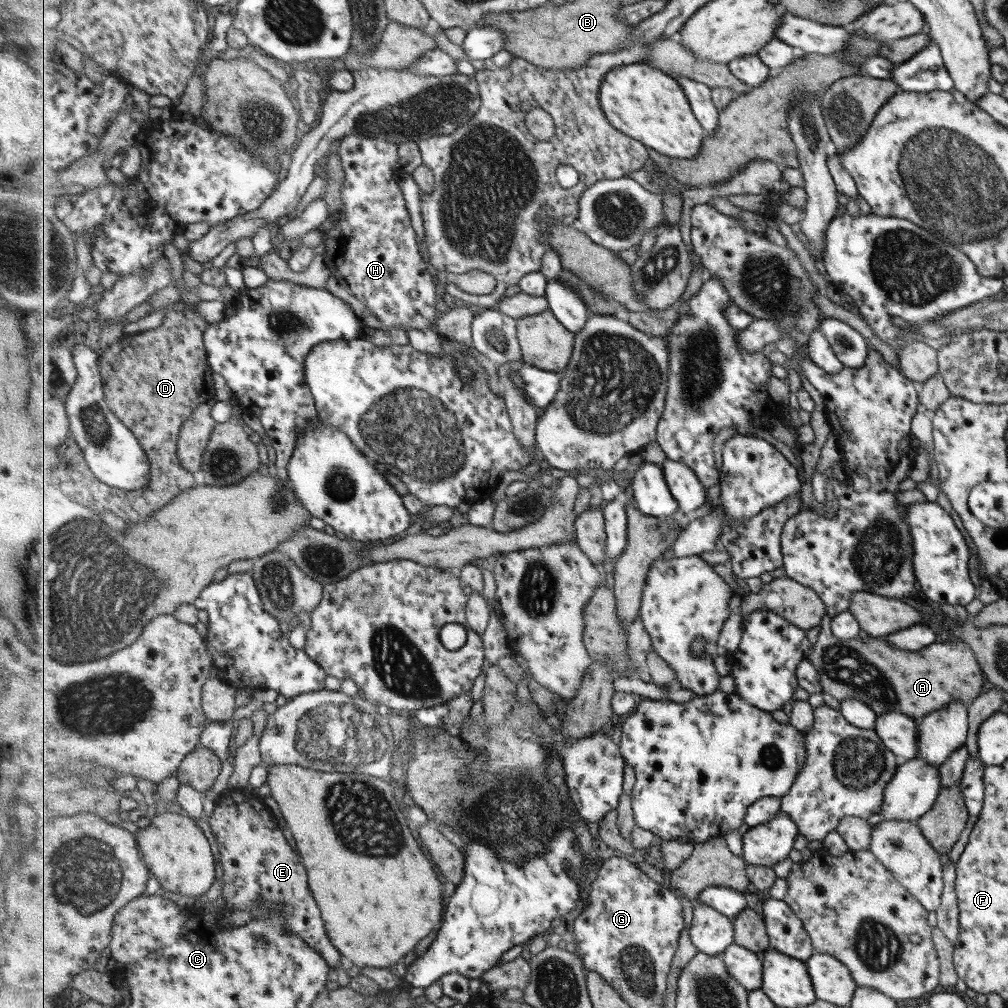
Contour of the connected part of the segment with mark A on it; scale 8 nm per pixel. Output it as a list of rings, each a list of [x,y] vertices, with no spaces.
[[[821,626],[821,632],[817,634],[817,640],[812,644],[813,654],[809,654],[808,660],[817,670],[821,689],[829,692],[837,701],[855,698],[862,704],[869,707],[875,715],[887,712],[902,713],[914,720],[924,718],[928,713],[939,710],[944,705],[948,705],[953,699],[961,701],[966,707],[970,705],[977,695],[981,694],[983,686],[982,670],[978,668],[978,662],[973,651],[967,643],[957,639],[952,642],[931,644],[919,649],[918,651],[897,650],[891,643],[883,638],[850,639],[837,638],[829,632],[829,626]]]

